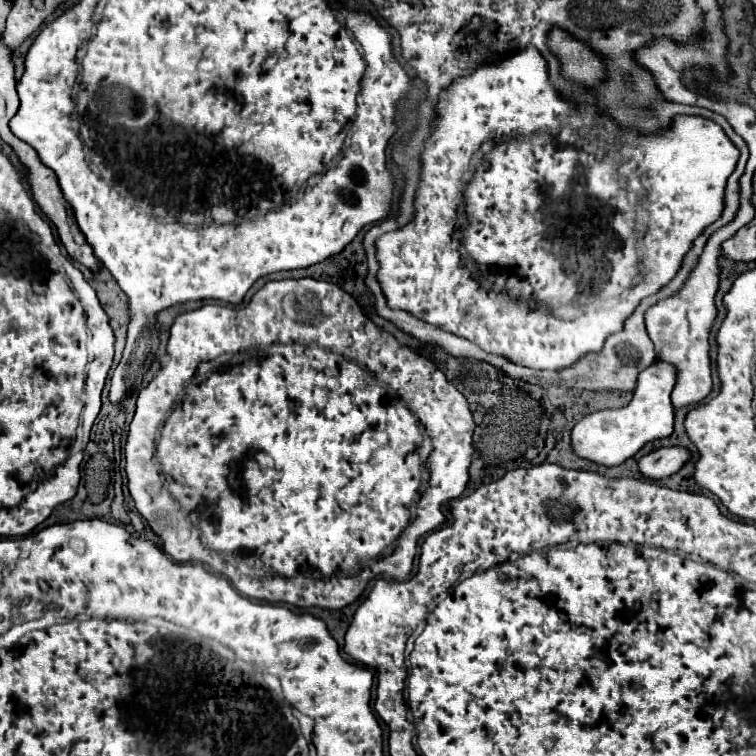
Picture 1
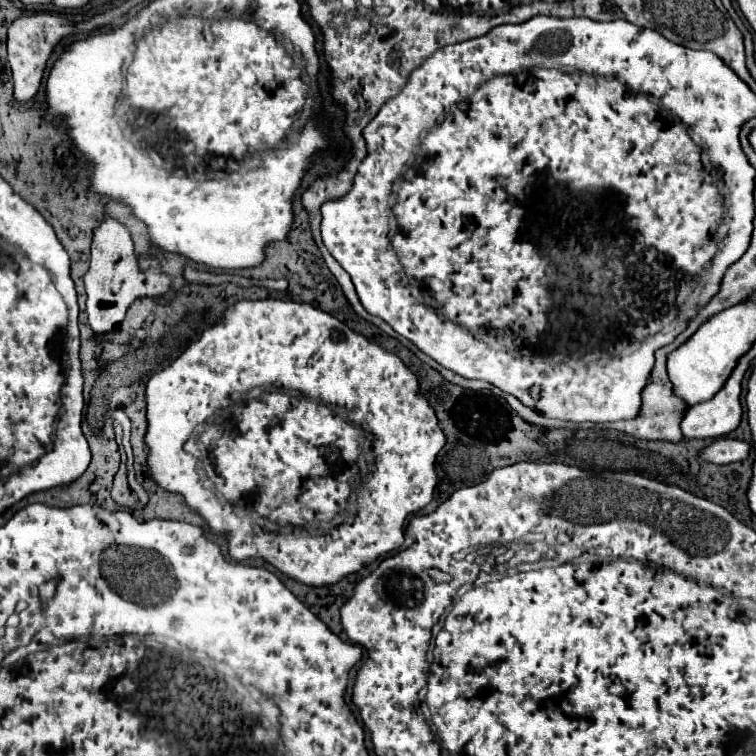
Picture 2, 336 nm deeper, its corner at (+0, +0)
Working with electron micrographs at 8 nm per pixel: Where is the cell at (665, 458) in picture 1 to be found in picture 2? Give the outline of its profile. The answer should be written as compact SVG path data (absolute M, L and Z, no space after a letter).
M719 438L713 444L705 446L699 452L699 458L713 464L731 464L747 458L749 444L743 440L731 440L731 438Z

